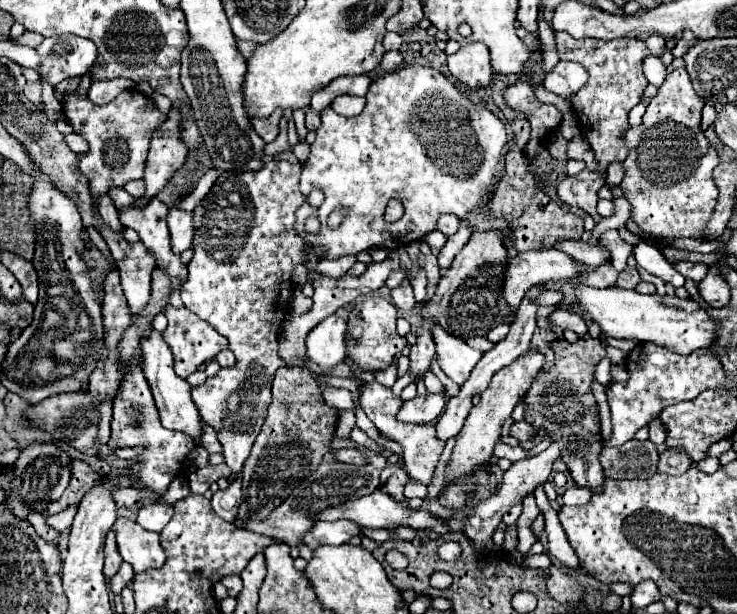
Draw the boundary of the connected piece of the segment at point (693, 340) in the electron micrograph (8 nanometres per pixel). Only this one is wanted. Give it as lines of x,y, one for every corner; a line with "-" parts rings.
578,284
574,290
576,306
582,314
596,322
602,334
612,338
634,338
638,342
654,342
658,346
672,348
680,354
690,354
696,348
708,348
714,342
714,322
694,300
680,300
678,308
670,306
672,298
658,294
640,294
636,290
624,288
592,288

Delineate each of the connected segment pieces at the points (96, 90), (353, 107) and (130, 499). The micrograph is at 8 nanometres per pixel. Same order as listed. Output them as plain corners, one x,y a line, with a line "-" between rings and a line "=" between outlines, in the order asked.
112,78
112,80
92,80
88,98
96,100
100,104
108,104
114,96
118,96
120,92
128,90
128,88
136,88
136,82
128,80
128,78
=
338,96
332,102
332,110
342,116
358,116
364,108
364,98
360,96
=
114,486
112,496
114,496
114,502
116,502
118,508
132,506
136,500
140,500
140,492
136,488
118,488
118,486

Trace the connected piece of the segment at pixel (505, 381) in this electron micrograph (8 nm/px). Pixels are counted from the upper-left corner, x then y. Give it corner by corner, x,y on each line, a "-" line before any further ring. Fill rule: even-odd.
530,348
522,356
518,356
512,364
508,364
500,372
496,372
490,386
484,392
480,392
480,402
470,410
470,414
464,422
464,428
458,434
458,442
456,442
452,458
450,458
450,466
448,466
448,472
446,472
448,486
444,488
442,498
440,498
440,502
444,506
456,510
456,508
462,508
466,504
466,498
472,490
470,486
474,484
472,480
466,480
466,478
472,474
472,468
476,464
490,460
494,444
500,438
500,428
502,428
504,420
510,418
514,406
524,398
528,386
534,382
542,364
544,364
544,354
540,350

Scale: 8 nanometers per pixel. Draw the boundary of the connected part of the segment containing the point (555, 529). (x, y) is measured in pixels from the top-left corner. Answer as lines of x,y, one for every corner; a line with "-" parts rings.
540,484
534,492
536,496
536,504
546,520
546,552
550,558
554,558
556,562
564,564
566,568
578,568
578,558
572,550
572,546
568,544
568,538
558,522
558,516
556,516
556,510
550,506
548,498
546,498
546,492
544,492
544,484

